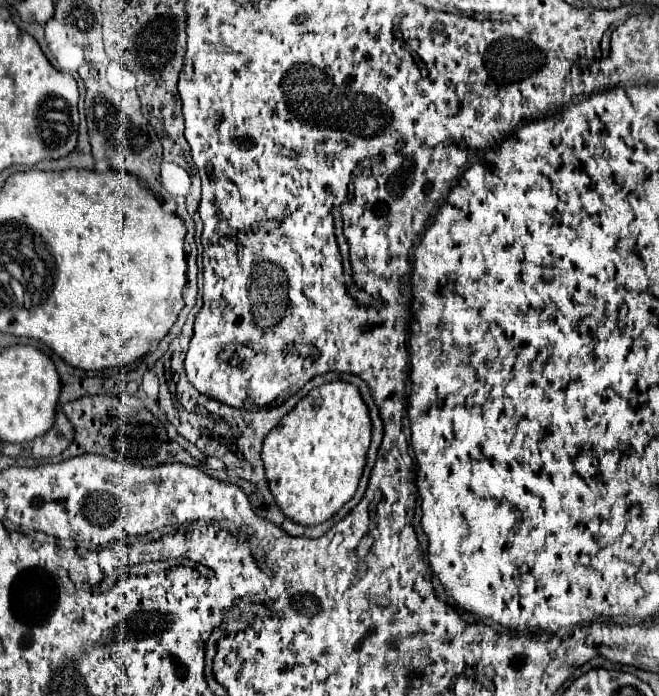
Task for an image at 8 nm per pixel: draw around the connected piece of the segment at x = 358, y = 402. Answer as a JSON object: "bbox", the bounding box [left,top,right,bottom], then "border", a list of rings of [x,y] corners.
{"bbox":[262,382,372,526],"border":[[[330,382],[310,390],[292,412],[288,412],[280,426],[274,428],[262,448],[262,462],[266,470],[266,480],[270,484],[270,492],[274,494],[282,512],[302,524],[302,526],[316,526],[332,518],[358,490],[368,448],[372,442],[372,420],[368,406],[364,404],[360,390],[348,382]]]}

